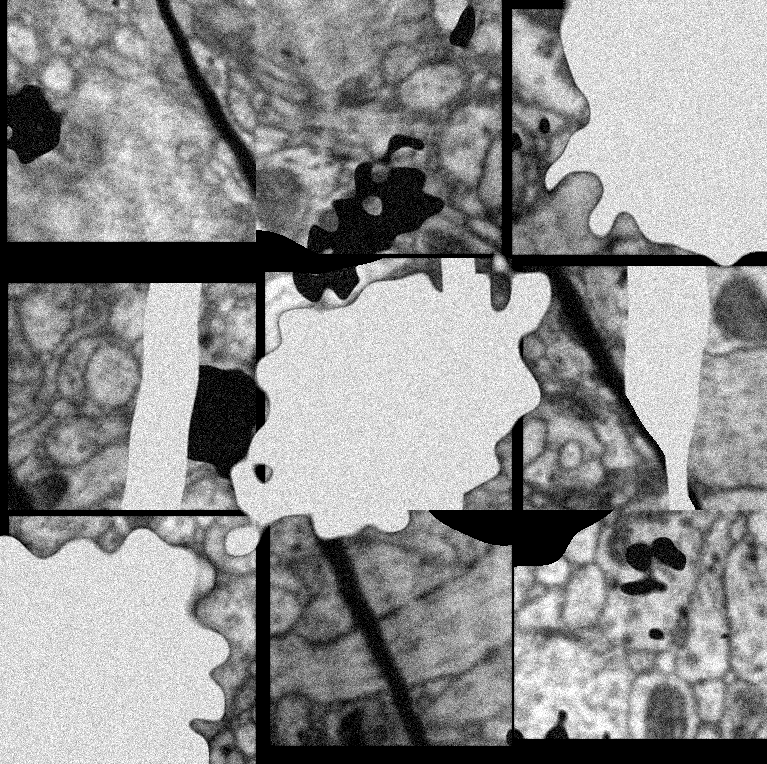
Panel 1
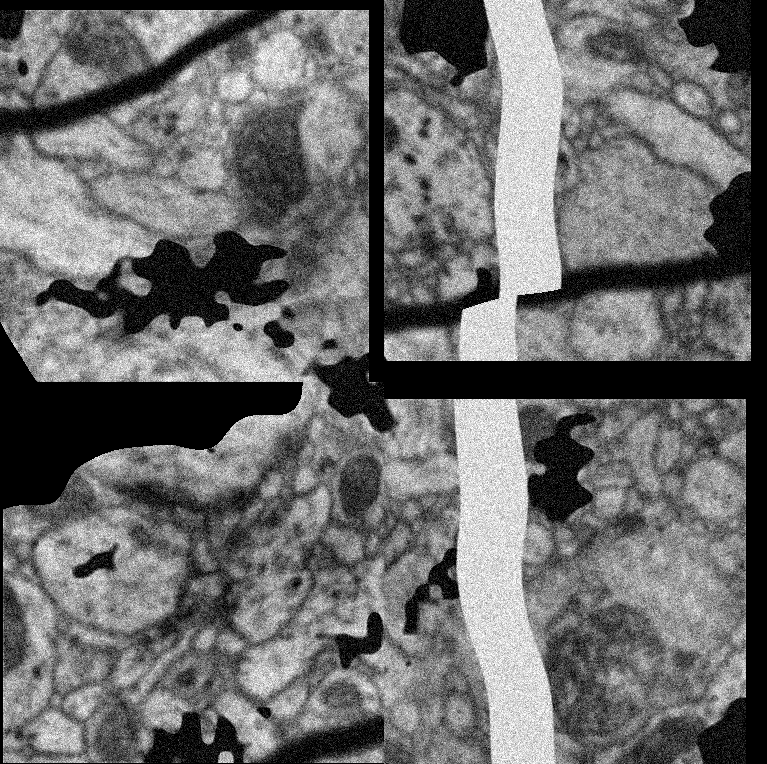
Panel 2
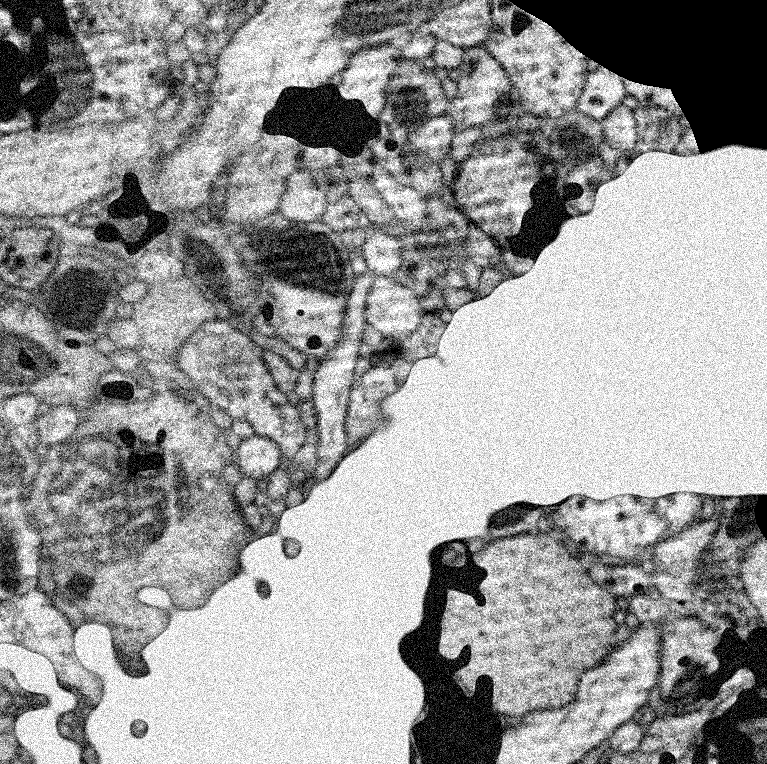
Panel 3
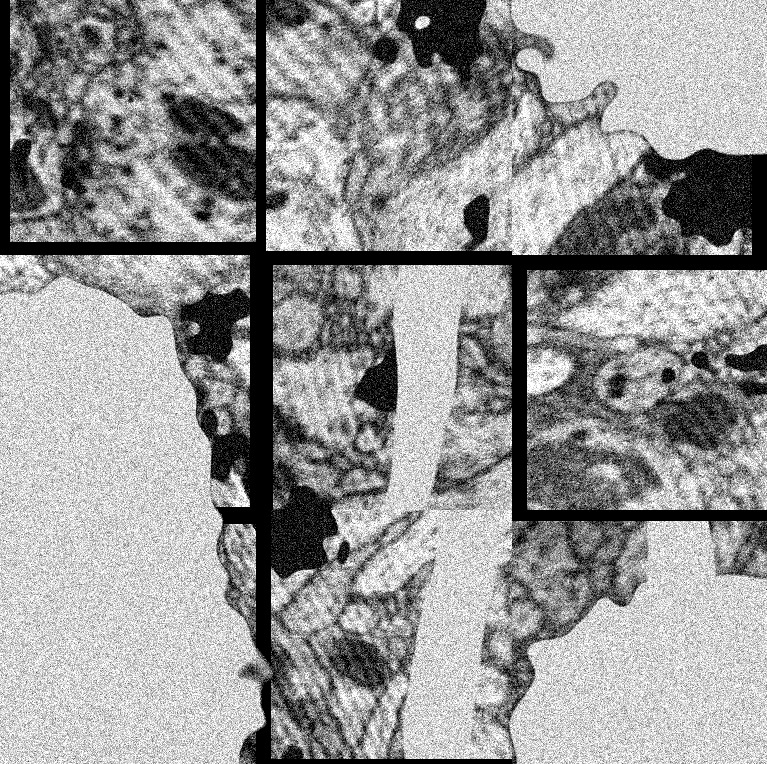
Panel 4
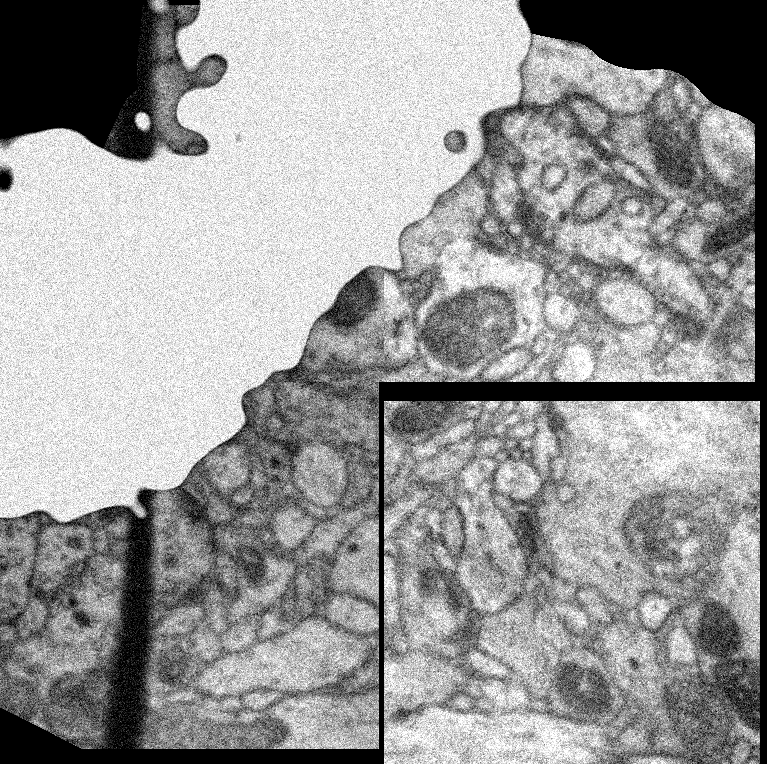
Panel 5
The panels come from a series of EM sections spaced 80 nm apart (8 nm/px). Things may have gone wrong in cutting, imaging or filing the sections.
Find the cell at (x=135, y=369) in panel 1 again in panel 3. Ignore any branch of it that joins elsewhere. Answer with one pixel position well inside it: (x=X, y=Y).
(x=398, y=313)

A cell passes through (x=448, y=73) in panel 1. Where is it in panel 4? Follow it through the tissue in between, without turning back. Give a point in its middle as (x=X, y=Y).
(x=296, y=325)

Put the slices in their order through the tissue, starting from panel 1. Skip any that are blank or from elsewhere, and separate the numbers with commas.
1, 5, 4, 3, 2

